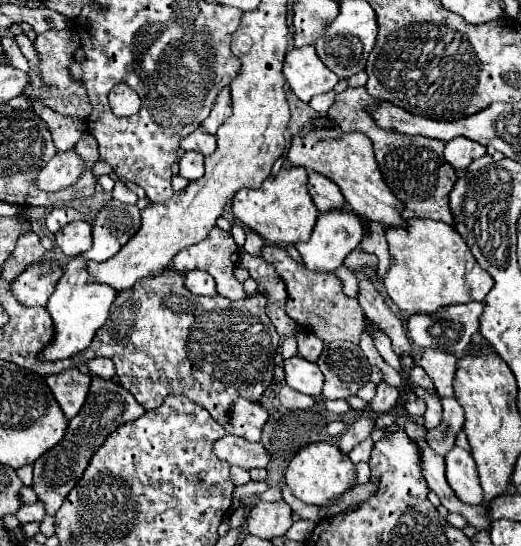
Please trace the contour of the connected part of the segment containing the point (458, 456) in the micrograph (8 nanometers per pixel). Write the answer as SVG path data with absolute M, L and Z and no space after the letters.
M454 447L446 455L446 479L460 501L468 505L480 505L484 501L476 463L468 451Z

